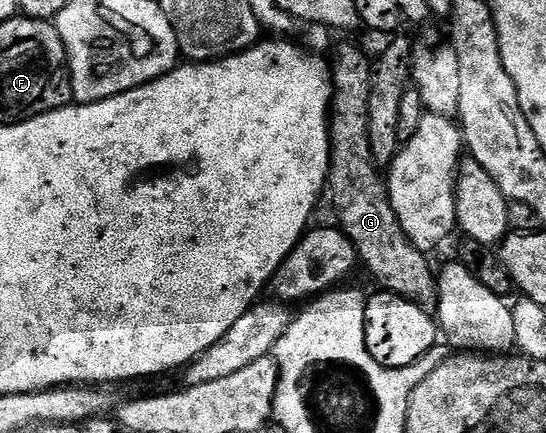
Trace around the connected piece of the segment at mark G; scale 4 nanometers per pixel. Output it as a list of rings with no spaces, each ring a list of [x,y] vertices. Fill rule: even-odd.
[[[343,45],[333,57],[333,92],[331,94],[331,116],[329,128],[331,131],[331,168],[327,175],[331,205],[339,216],[338,228],[342,229],[352,243],[358,260],[375,276],[380,290],[395,293],[398,297],[412,301],[422,309],[431,311],[439,303],[439,283],[436,270],[431,270],[427,262],[428,254],[418,249],[405,235],[399,226],[397,215],[391,206],[391,197],[387,194],[387,183],[379,166],[375,164],[373,151],[370,150],[369,137],[369,101],[371,89],[372,58],[367,58],[355,45]]]

